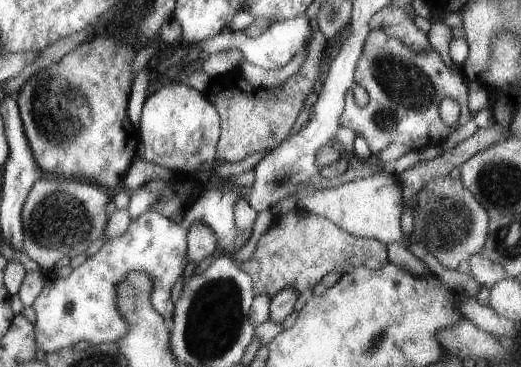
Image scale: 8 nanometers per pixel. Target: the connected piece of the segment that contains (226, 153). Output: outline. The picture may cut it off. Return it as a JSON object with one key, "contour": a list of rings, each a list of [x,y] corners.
{"contour":[[[317,23],[312,24],[312,36],[307,45],[307,55],[301,64],[301,67],[290,78],[287,78],[283,84],[278,87],[253,87],[241,75],[239,67],[235,68],[233,72],[221,76],[228,78],[227,88],[221,88],[215,94],[215,108],[220,114],[220,137],[216,144],[216,158],[223,160],[223,162],[234,163],[244,159],[246,156],[254,152],[263,152],[273,150],[282,140],[285,140],[295,122],[297,116],[301,112],[301,108],[305,105],[305,99],[309,96],[315,88],[315,82],[321,78],[321,60],[323,60],[323,53],[327,50],[327,39],[323,33],[318,29]]]}

